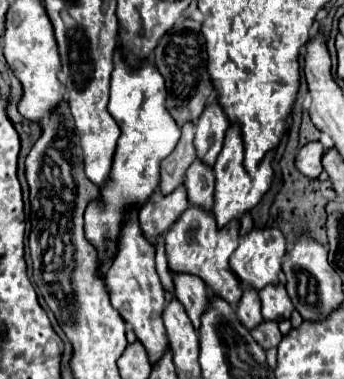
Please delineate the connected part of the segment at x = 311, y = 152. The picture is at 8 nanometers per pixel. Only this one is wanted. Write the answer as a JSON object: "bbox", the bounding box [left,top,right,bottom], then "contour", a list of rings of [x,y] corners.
{"bbox":[296,141,324,179],"contour":[[[310,141],[306,143],[300,151],[298,151],[298,157],[296,157],[296,167],[302,175],[310,177],[310,179],[316,179],[320,173],[322,173],[322,159],[324,155],[324,147],[320,145],[320,141]]]}

